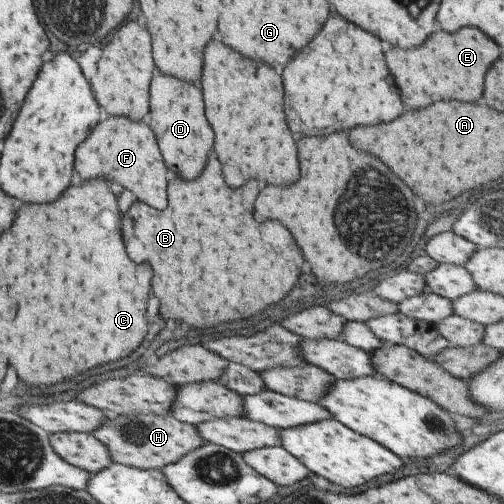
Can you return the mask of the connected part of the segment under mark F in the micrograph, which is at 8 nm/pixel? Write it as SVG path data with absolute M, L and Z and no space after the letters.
M106 118L94 128L90 138L78 146L74 166L84 180L104 176L108 182L118 182L122 188L130 190L140 202L146 202L152 208L164 210L168 206L168 172L162 162L156 138L146 124L138 124L128 118Z

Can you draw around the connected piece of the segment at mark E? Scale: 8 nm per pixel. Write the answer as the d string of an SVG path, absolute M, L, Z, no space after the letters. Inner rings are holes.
M462 28L456 34L436 32L430 40L414 50L390 48L386 52L388 70L400 90L406 108L426 108L436 100L474 102L484 92L484 74L498 60L500 48L480 30ZM428 100L428 102L426 102Z

